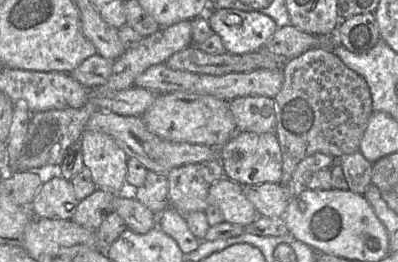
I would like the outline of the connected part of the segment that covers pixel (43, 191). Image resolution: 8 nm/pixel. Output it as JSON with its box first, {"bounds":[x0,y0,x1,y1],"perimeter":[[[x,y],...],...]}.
{"bounds":[31,174,79,220],"perimeter":[[[58,174],[47,177],[37,192],[31,215],[51,220],[72,220],[79,200],[70,181]]]}

